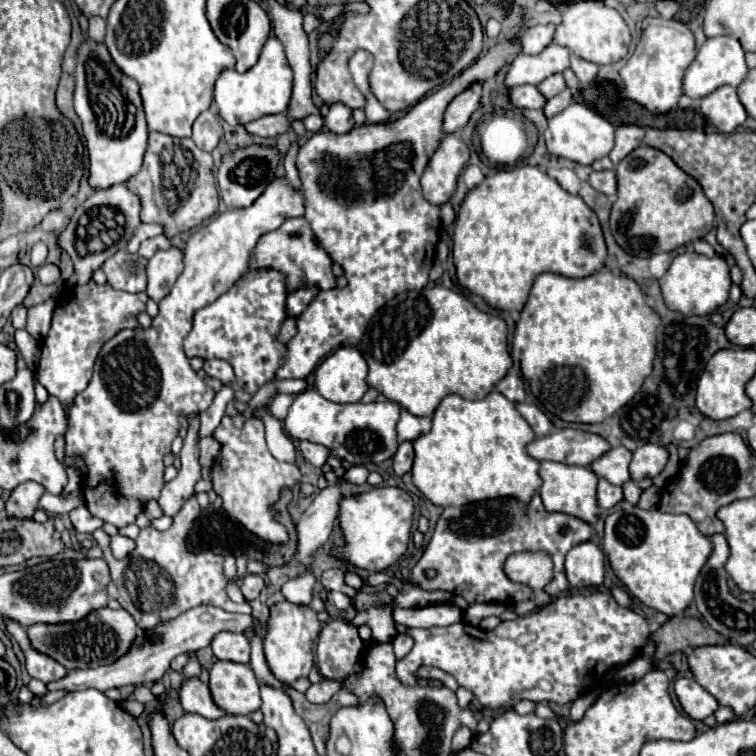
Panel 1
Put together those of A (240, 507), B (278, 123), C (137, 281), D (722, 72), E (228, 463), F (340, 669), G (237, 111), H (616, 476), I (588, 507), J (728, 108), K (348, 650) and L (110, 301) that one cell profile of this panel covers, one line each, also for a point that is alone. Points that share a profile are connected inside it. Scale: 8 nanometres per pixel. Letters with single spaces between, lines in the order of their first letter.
A E
B
C
D
F K
G
H
I
J
L

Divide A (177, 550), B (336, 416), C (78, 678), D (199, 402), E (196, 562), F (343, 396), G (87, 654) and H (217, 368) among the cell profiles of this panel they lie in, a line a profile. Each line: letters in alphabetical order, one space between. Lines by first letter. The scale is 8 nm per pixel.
A E
B
C
D
F
G
H

